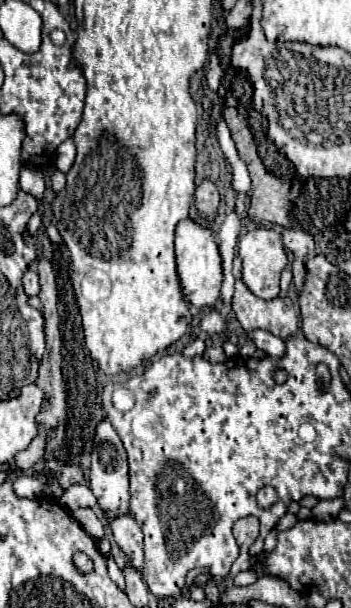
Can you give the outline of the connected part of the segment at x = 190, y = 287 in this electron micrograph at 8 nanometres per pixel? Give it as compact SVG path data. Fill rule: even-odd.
M184 219L176 225L176 261L178 261L178 275L182 279L184 297L196 307L210 307L220 297L222 285L222 257L218 251L216 235L210 225Z

